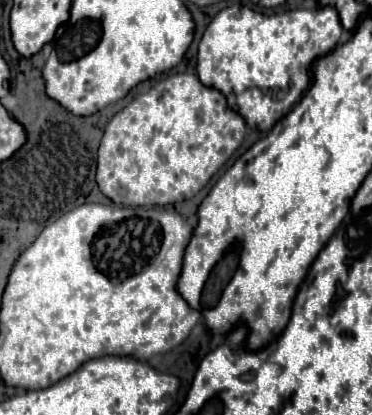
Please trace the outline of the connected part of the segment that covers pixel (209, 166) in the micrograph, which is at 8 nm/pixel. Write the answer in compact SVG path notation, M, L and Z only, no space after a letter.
M193 73L169 75L109 121L97 155L97 185L117 205L181 203L191 199L225 165L243 137L243 117L227 107L217 89L205 87Z

